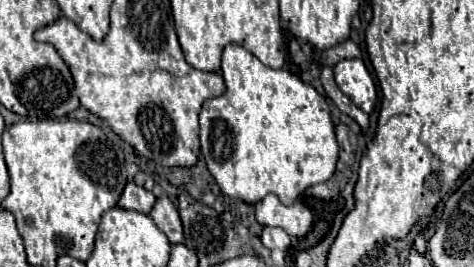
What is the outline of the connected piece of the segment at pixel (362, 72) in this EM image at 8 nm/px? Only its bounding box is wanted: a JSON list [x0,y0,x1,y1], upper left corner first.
[334,59,376,113]

